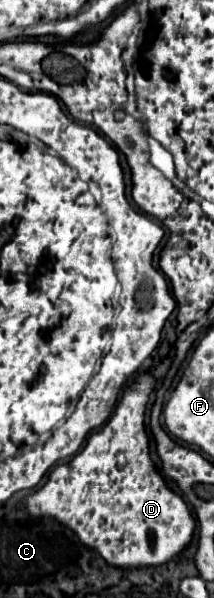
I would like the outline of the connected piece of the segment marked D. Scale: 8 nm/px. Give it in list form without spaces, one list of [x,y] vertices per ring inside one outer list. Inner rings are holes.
[[[150,374],[140,376],[124,394],[124,400],[118,404],[114,416],[106,422],[106,426],[92,434],[80,454],[76,454],[70,462],[60,464],[52,470],[46,486],[26,498],[26,510],[32,516],[54,516],[62,524],[70,526],[80,542],[88,548],[98,550],[98,554],[118,568],[144,568],[144,566],[160,566],[178,556],[188,542],[192,540],[196,522],[186,506],[186,502],[174,494],[158,468],[150,460],[148,438],[144,430],[144,406],[148,402],[148,394],[154,390],[154,378]],[[88,478],[88,494],[98,494],[98,502],[80,500],[80,488],[84,490],[84,480]]]

